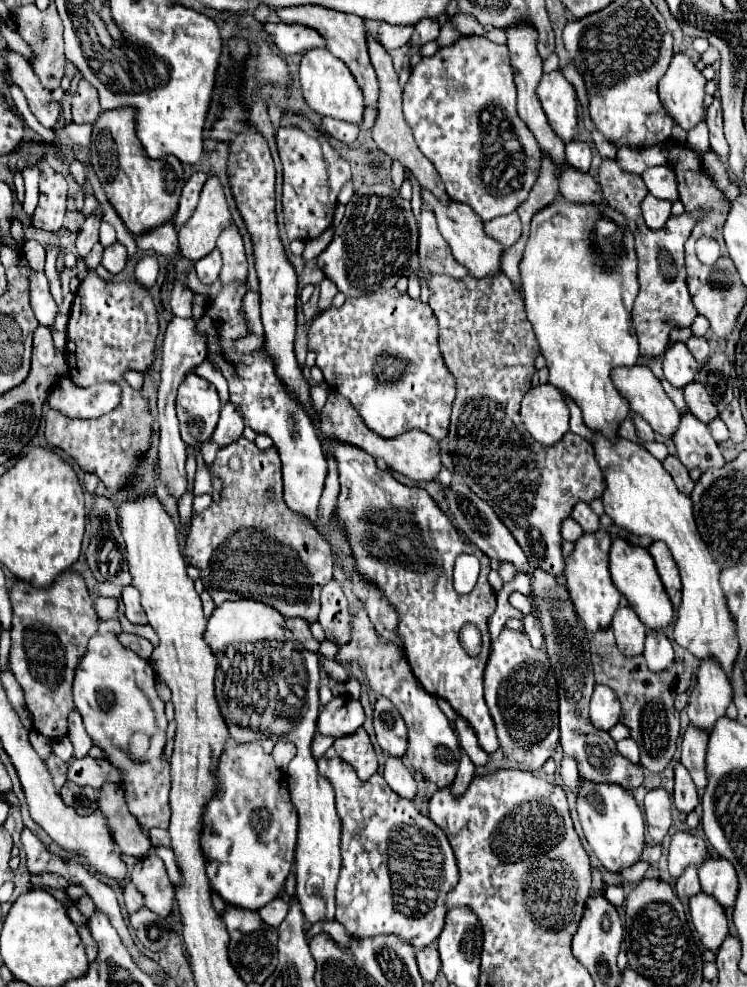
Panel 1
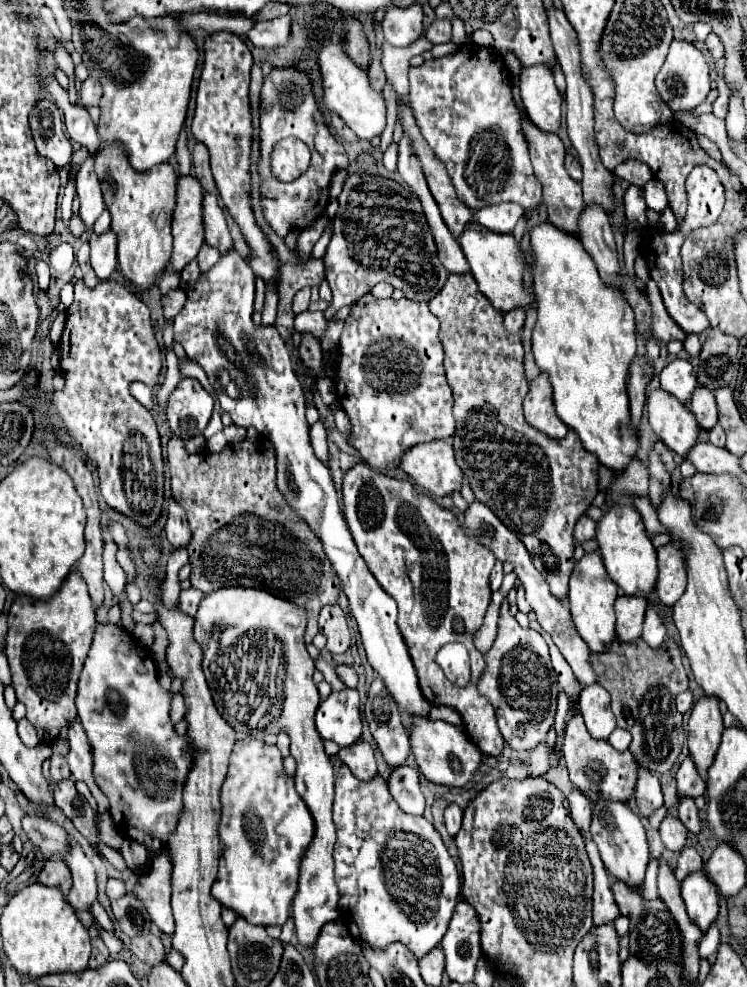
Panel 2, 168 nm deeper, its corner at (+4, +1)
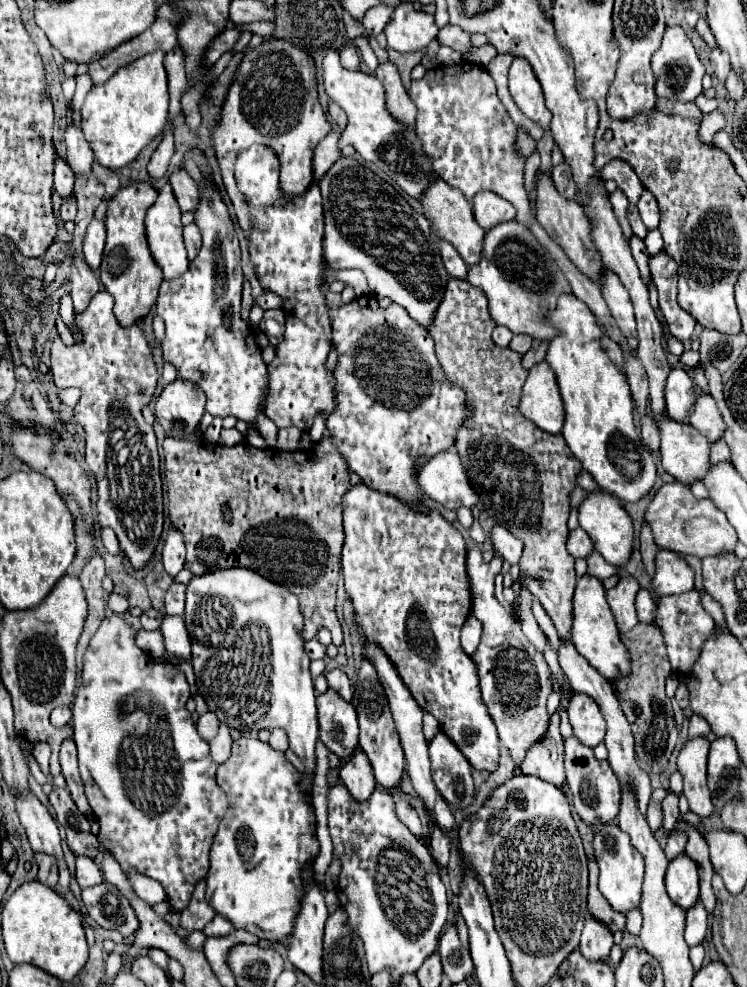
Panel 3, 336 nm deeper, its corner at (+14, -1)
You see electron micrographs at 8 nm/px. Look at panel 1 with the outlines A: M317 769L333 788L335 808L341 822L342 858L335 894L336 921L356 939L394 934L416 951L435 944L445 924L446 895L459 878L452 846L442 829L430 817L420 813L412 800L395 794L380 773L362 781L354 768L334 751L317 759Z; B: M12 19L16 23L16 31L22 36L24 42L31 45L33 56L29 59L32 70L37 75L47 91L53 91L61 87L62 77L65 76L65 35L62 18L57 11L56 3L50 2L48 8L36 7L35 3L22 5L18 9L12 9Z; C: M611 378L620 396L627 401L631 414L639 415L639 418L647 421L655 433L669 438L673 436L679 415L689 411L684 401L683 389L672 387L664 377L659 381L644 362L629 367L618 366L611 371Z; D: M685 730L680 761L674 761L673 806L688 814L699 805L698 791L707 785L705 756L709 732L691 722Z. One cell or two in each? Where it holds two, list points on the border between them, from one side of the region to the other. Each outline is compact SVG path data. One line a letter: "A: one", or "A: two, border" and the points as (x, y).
A: one
B: one
C: two, border (660, 381), (664, 392), (681, 413)
D: two, border (681, 760), (690, 775), (698, 790)

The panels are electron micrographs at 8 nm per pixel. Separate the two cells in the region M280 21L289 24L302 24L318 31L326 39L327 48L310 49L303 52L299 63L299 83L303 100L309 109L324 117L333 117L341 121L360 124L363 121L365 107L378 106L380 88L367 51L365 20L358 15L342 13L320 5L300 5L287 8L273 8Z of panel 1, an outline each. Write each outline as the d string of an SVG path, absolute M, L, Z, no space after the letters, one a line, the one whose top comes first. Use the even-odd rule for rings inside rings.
M300 5L287 8L273 8L280 21L289 24L302 24L318 31L326 39L327 48L342 60L354 76L359 90L362 90L365 107L378 106L380 88L367 51L365 20L358 15L342 13L320 5Z
M328 48L310 49L302 55L299 63L299 83L303 92L302 99L309 109L324 117L360 124L365 111L363 93L346 64L338 60Z

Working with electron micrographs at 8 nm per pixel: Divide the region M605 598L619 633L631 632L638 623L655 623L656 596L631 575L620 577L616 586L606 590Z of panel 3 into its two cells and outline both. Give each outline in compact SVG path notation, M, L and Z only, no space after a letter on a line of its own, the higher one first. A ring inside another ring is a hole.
M629 576L620 577L620 581L613 588L605 592L607 604L614 615L616 627L619 633L631 632L639 623L635 601L638 591L643 588L637 579Z
M648 587L641 588L636 595L636 613L639 623L655 623L657 613L656 596Z

